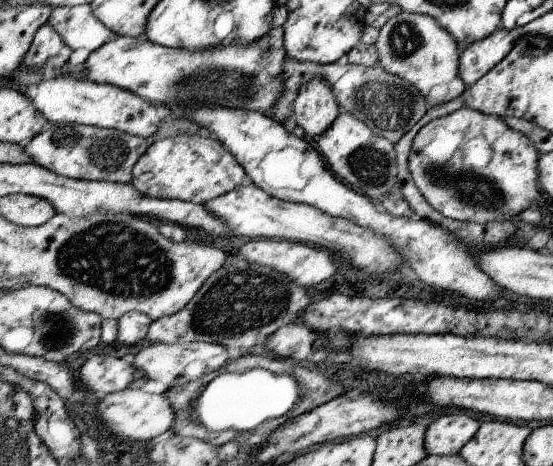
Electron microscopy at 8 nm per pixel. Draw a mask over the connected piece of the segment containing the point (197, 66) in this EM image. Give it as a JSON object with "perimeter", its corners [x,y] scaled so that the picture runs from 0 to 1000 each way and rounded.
{"perimeter":[[[490,60],[472,86],[443,103],[385,103],[371,112],[338,112],[295,103],[266,82],[215,77],[204,90],[168,107],[154,129],[154,163],[168,180],[212,185],[280,227],[316,223],[345,232],[425,232],[479,240],[512,206],[512,60]]]}

